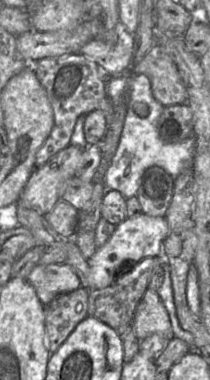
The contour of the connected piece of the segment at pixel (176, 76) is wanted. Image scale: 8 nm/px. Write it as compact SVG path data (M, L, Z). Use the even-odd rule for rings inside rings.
M154 45L132 74L144 74L151 83L154 98L164 107L186 104L188 93L173 59Z

